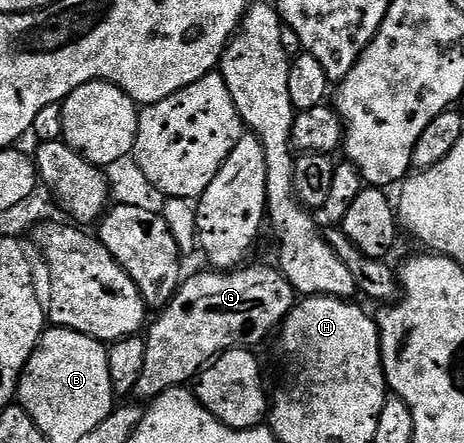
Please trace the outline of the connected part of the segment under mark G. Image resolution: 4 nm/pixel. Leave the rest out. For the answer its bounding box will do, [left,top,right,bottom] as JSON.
[135,265,295,401]

